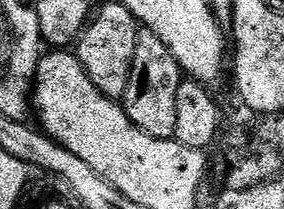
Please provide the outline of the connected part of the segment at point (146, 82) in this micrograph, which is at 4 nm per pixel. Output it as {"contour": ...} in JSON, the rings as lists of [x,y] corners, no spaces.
{"contour":[[[148,29],[137,32],[135,41],[135,61],[131,61],[131,81],[127,81],[127,93],[123,106],[127,117],[143,133],[151,133],[151,137],[171,139],[175,133],[175,93],[179,93],[179,85],[183,72],[179,61],[171,57],[171,49],[155,37],[155,33]]]}

